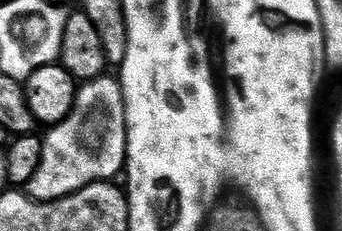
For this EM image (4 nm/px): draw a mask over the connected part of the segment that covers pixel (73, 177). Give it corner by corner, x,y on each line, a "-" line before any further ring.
105,75
94,81
83,82
76,90
76,105
62,123
51,126
47,130
48,137
42,147
42,159
34,179
29,181
26,192
36,203
51,203
61,201
63,197
71,197
79,193
88,185
99,181
112,181
121,176
128,156
128,124
124,118
124,93
120,89
120,82
115,76

